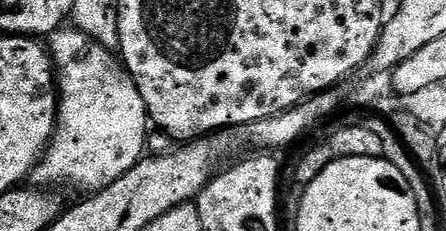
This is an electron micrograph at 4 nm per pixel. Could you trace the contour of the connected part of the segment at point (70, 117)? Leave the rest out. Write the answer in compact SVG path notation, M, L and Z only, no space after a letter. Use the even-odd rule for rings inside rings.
M57 29L48 38L59 92L58 125L32 178L42 188L75 186L92 195L142 161L148 146L148 111L134 77L115 51L80 29L66 29Z

